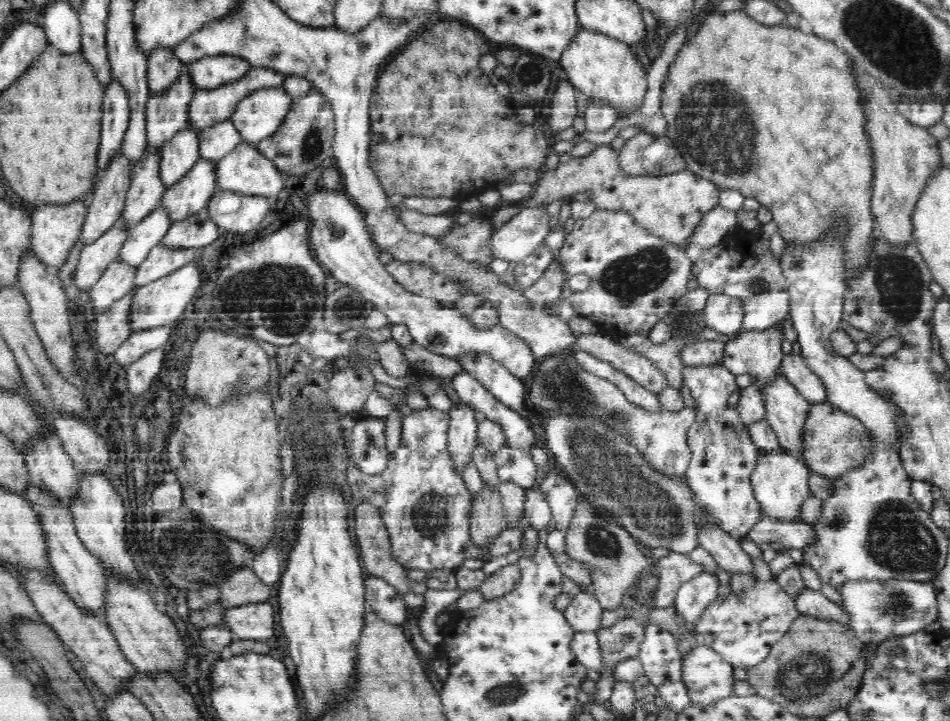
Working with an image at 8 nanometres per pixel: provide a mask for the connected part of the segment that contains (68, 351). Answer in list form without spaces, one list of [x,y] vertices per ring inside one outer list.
[[[28,250],[22,256],[17,278],[17,287],[24,293],[30,305],[30,316],[35,324],[36,333],[44,345],[48,358],[56,366],[60,374],[72,372],[76,374],[80,368],[74,364],[74,342],[70,338],[73,326],[70,318],[70,304],[66,295],[70,292],[62,288],[62,283],[56,275],[56,271],[44,263],[40,263],[37,257]]]

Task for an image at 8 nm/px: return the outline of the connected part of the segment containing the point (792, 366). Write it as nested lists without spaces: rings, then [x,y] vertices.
[[[785,354],[781,362],[782,375],[797,389],[809,403],[827,402],[827,389],[820,377],[812,372],[801,355]]]

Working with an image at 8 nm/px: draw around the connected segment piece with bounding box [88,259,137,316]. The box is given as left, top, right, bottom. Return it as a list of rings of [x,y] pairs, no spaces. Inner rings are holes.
[[[117,259],[104,270],[89,290],[88,304],[91,304],[95,316],[102,315],[106,308],[126,296],[126,293],[134,288],[136,269],[136,266],[130,266]]]

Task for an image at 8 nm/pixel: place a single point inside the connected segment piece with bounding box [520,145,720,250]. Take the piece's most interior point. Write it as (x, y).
(670, 207)

